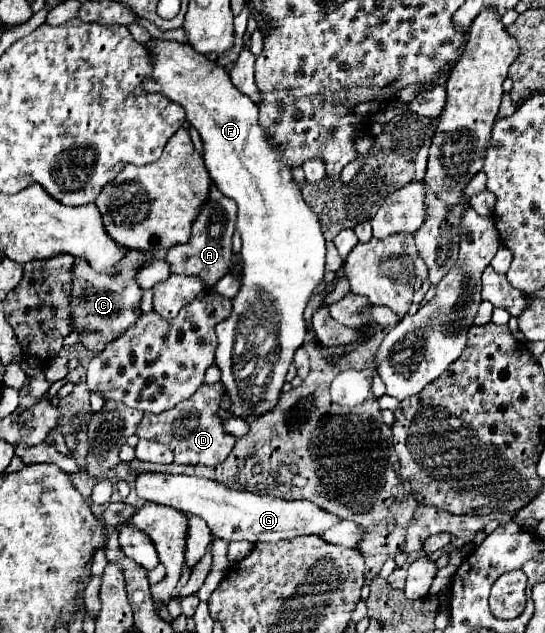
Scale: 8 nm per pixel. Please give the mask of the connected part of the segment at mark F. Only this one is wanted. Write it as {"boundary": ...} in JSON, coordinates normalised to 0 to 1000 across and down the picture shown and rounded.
{"boundary":[[[275,62],[272,71],[283,71],[275,84],[283,112],[264,128],[264,141],[275,147],[301,147],[312,160],[334,166],[341,172],[341,185],[352,201],[371,216],[374,226],[374,261],[382,267],[385,283],[396,295],[437,324],[437,349],[433,365],[444,371],[444,409],[448,409],[448,434],[444,457],[437,469],[429,469],[429,488],[418,504],[396,513],[400,551],[396,551],[396,577],[407,586],[407,608],[415,624],[422,627],[422,652],[426,659],[451,662],[455,656],[495,652],[503,640],[510,640],[514,618],[525,605],[528,580],[539,570],[543,551],[558,542],[561,532],[561,507],[558,488],[587,450],[594,438],[594,371],[587,362],[587,349],[580,336],[558,321],[547,289],[536,280],[536,267],[517,258],[506,242],[506,229],[492,204],[473,197],[473,166],[437,144],[415,109],[396,96],[385,96],[378,87],[356,84],[349,71],[334,71],[323,65],[286,65]]]}

